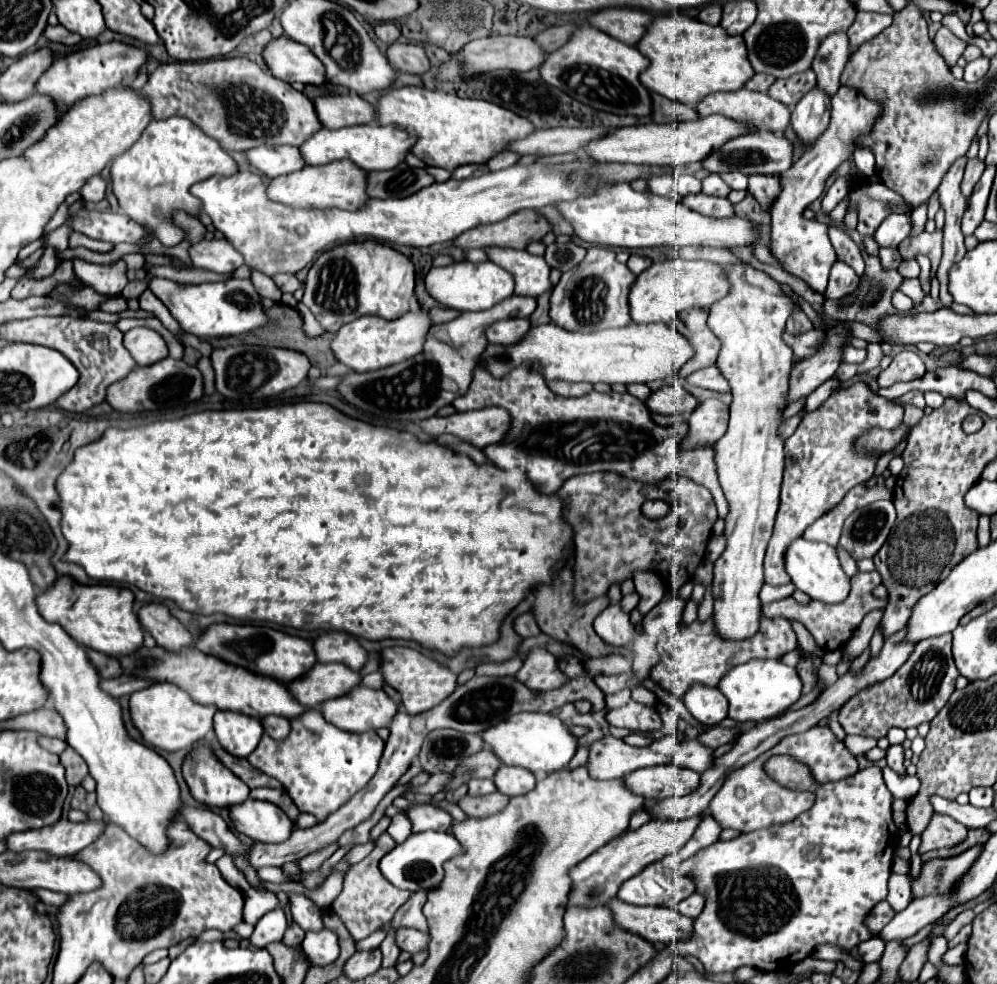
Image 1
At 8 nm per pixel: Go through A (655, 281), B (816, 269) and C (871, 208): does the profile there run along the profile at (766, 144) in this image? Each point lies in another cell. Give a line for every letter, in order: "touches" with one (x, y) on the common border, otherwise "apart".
A: apart
B: touches (786, 169)
C: apart

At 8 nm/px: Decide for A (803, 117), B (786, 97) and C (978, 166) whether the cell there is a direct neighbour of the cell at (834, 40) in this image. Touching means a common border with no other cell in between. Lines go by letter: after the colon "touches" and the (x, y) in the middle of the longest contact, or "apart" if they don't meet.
A: touches (823, 91)
B: touches (815, 76)
C: apart

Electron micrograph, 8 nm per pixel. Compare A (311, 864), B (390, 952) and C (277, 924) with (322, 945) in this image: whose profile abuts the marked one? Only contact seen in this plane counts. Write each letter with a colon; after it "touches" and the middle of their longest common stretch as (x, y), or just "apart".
A: apart
B: apart
C: apart

